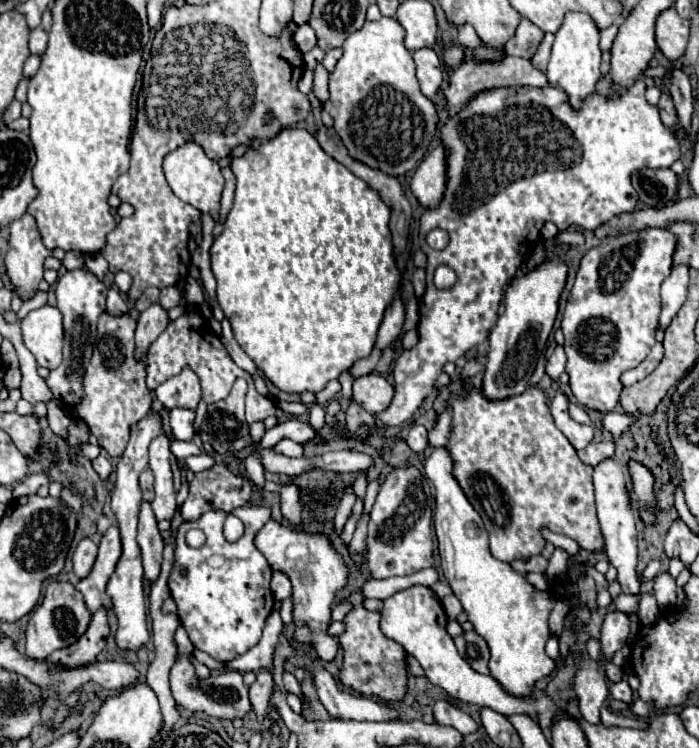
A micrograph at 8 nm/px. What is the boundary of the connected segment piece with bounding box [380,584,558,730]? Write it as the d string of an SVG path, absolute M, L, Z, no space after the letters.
M418 584L410 586L406 590L392 594L390 598L382 600L382 604L384 604L380 610L382 634L386 638L398 642L410 656L414 656L420 662L420 666L424 668L426 678L432 684L444 688L452 698L458 698L462 702L486 706L486 708L492 708L492 710L504 714L504 716L528 714L528 716L536 718L544 730L550 728L552 718L558 712L558 706L548 696L540 696L540 700L538 698L508 696L490 674L478 674L476 670L472 670L468 666L468 662L458 654L454 640L446 632L448 616L444 612L444 606L428 586L418 586Z

